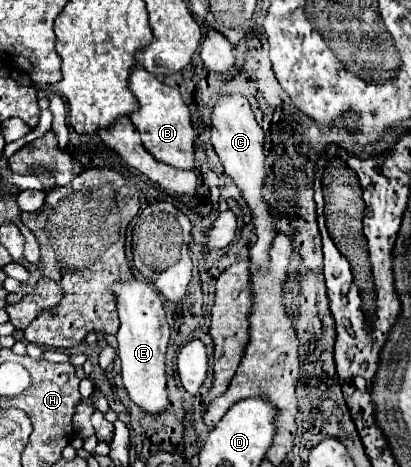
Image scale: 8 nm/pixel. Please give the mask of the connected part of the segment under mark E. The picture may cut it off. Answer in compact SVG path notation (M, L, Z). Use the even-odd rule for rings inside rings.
M131 279L125 283L113 283L111 291L117 301L121 327L117 331L117 353L121 359L123 385L129 391L129 397L147 413L159 413L167 405L167 387L165 387L165 349L169 341L169 323L165 319L161 295L141 279Z

